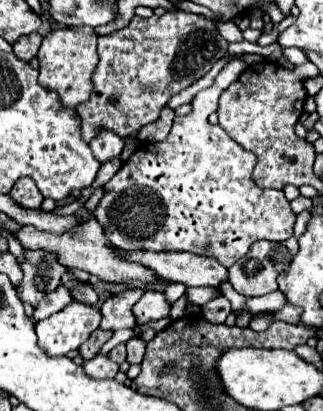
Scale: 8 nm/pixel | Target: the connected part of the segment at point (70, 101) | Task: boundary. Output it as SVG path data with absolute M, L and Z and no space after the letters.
M71 27L71 29L57 29L43 37L41 49L37 53L39 59L39 83L49 89L57 91L63 107L77 109L87 97L91 97L93 85L91 75L99 63L97 55L97 33L91 27Z

